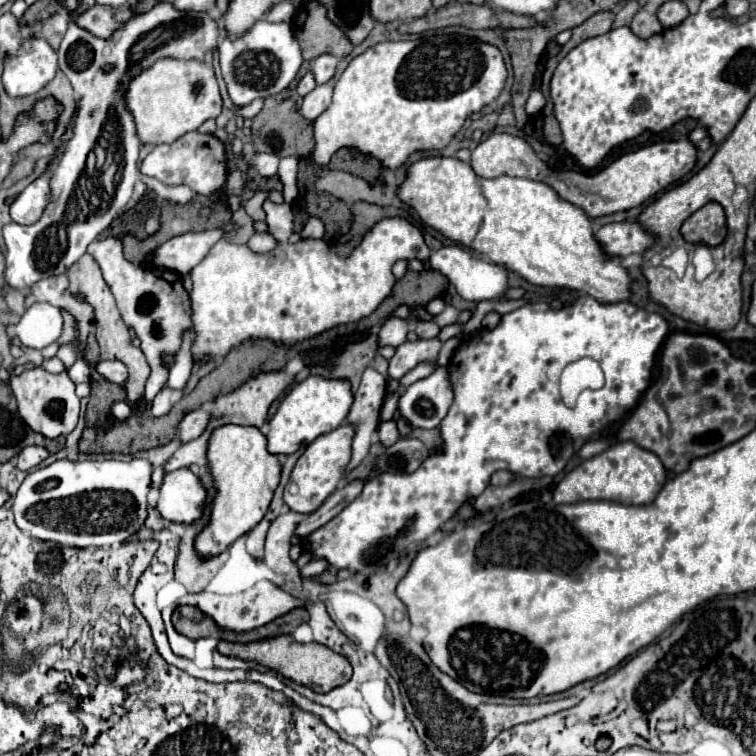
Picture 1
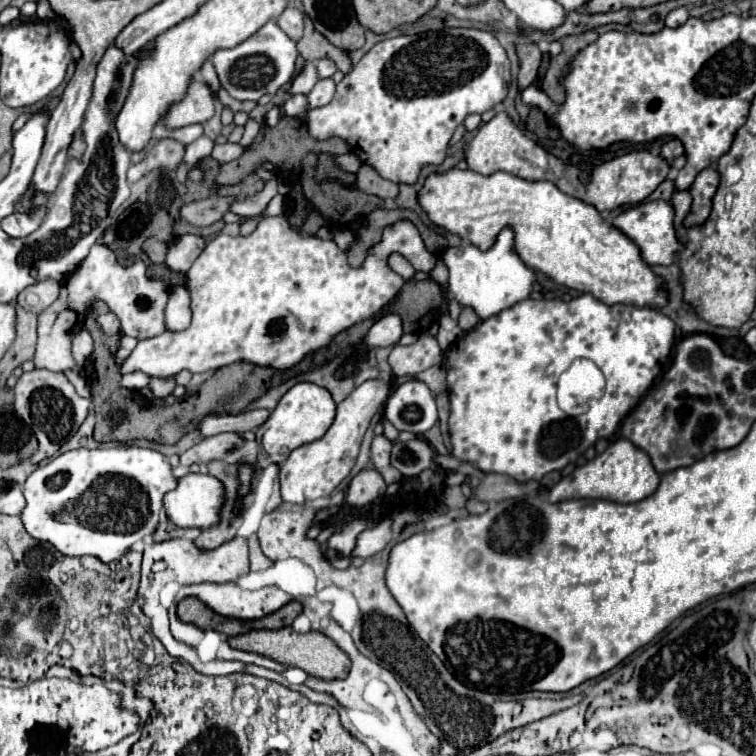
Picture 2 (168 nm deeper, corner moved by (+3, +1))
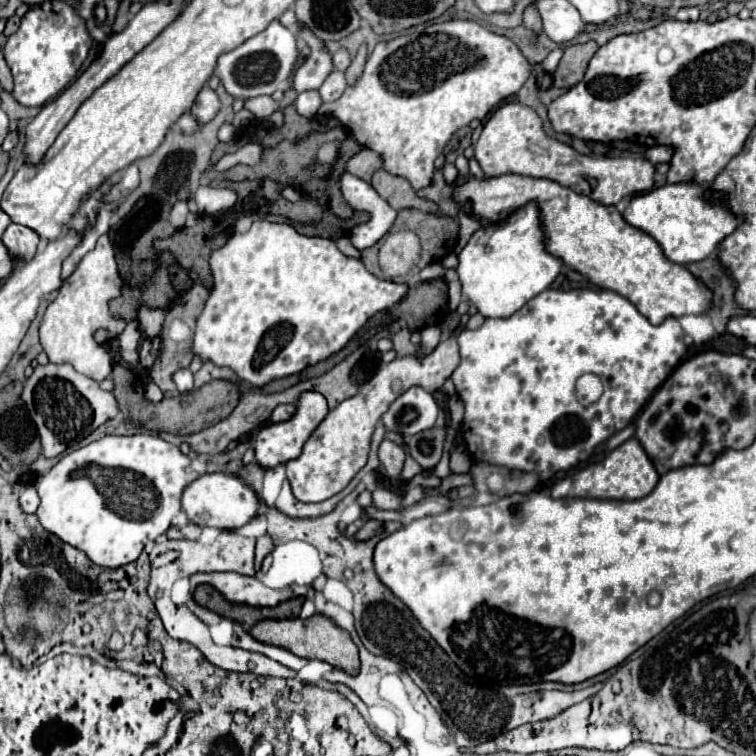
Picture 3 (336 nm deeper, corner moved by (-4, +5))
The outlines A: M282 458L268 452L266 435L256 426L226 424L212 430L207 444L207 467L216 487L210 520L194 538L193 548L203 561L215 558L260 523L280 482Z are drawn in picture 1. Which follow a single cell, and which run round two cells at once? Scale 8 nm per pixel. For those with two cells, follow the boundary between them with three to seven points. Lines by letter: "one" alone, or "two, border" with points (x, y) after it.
A: one

